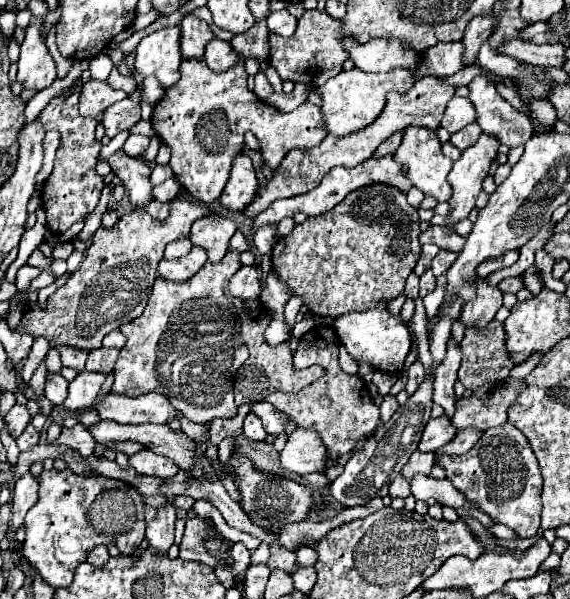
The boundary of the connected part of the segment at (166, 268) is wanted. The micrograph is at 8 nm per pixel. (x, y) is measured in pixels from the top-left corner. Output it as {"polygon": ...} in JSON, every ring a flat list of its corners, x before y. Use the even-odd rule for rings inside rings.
{"polygon":[[193,247,185,257,181,259,163,259,159,263,159,275,163,279,171,279,171,281,185,281,189,277,193,277,203,263,207,261,207,255,201,247]]}

